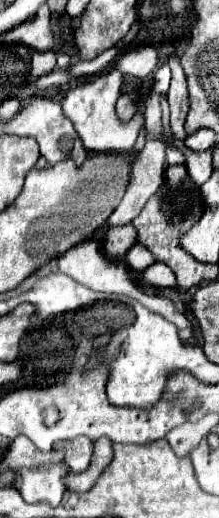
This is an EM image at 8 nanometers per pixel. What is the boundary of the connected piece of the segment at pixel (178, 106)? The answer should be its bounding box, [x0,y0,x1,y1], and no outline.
[167,57,189,141]

